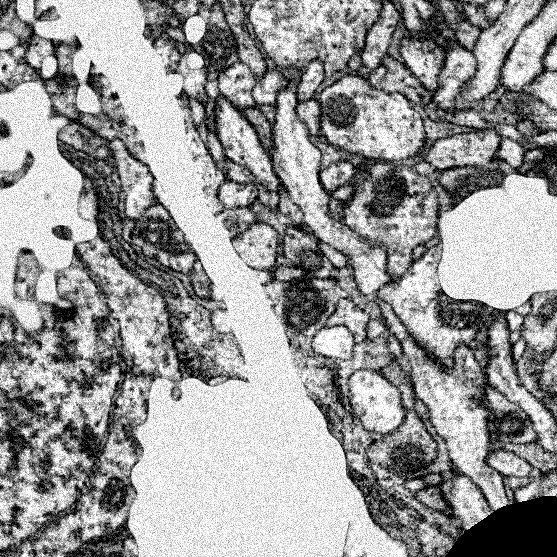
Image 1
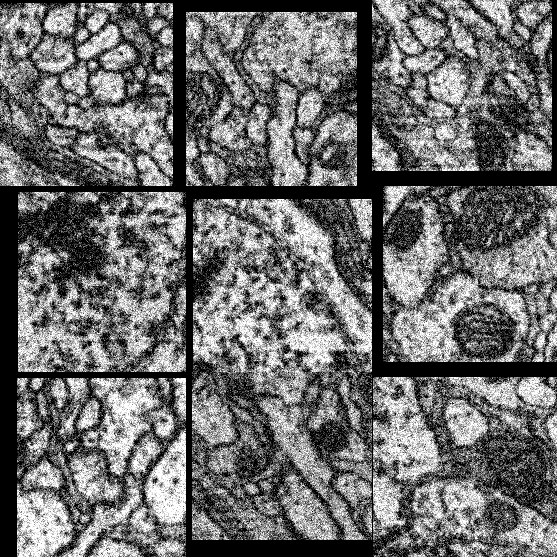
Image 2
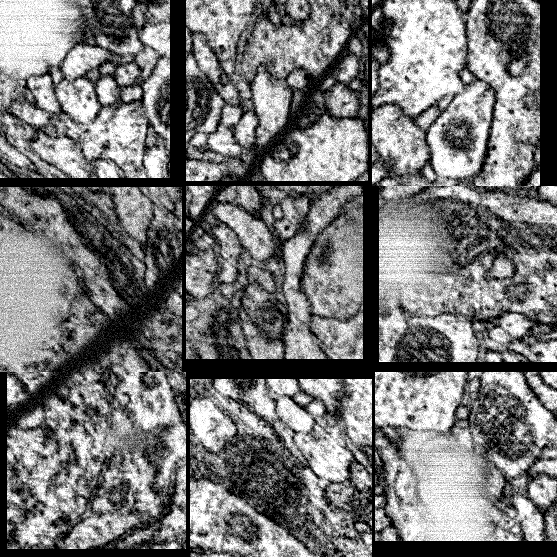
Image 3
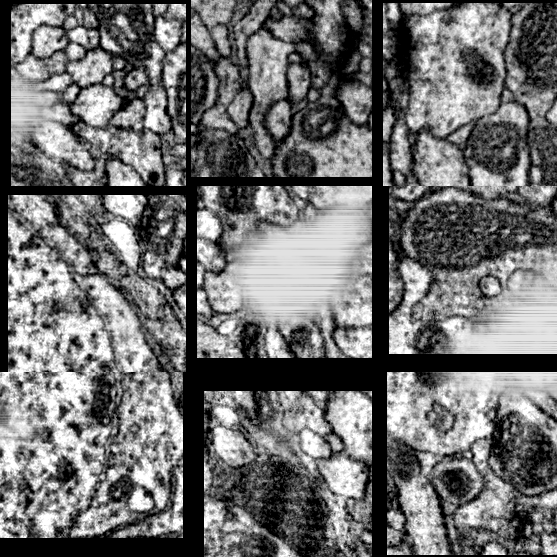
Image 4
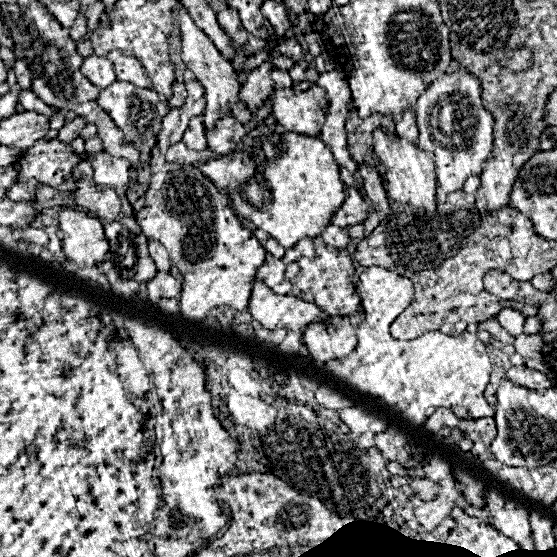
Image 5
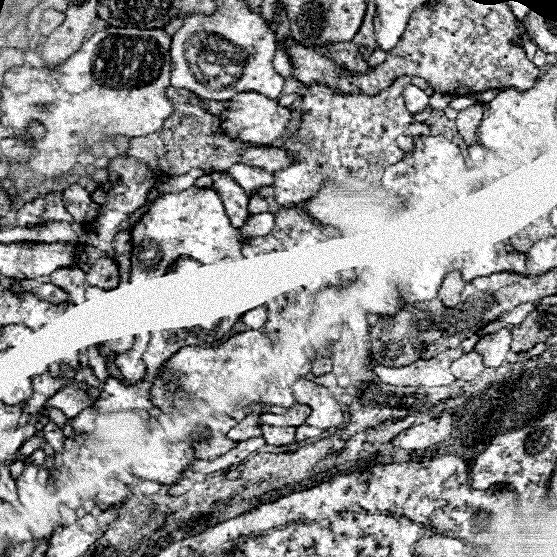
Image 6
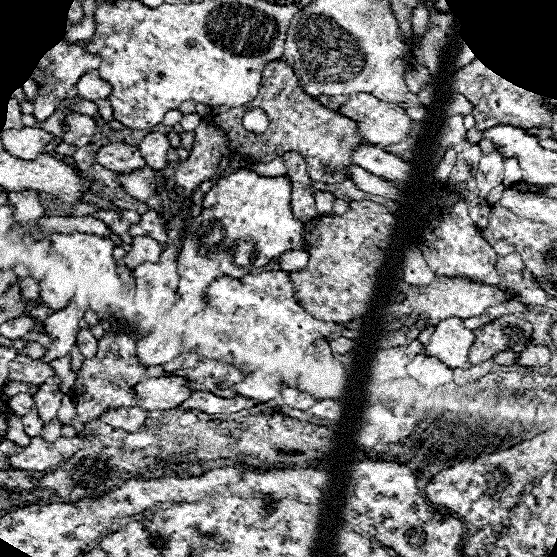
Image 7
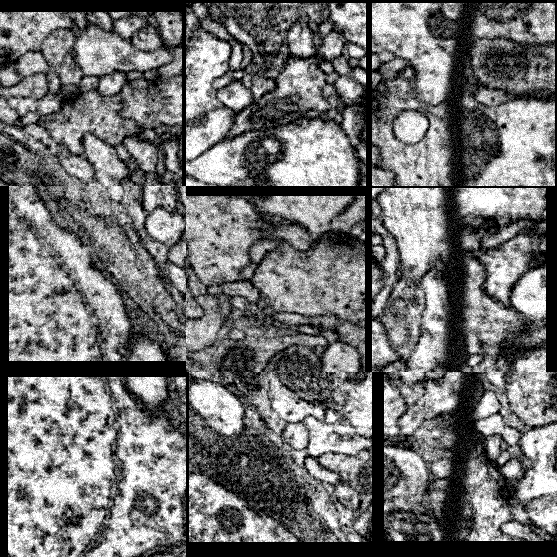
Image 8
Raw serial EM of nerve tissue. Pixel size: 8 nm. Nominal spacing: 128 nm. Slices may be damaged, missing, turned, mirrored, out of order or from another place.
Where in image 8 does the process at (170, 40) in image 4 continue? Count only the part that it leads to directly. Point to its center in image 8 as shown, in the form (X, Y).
(148, 39)

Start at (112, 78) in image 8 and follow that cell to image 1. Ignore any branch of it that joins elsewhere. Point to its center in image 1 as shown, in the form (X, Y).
(188, 9)

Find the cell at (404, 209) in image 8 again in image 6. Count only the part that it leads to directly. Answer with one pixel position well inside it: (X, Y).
(190, 138)

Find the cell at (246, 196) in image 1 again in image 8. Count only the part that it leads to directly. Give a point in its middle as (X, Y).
(168, 228)

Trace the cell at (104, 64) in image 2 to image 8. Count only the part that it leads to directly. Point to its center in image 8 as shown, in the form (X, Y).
(35, 88)

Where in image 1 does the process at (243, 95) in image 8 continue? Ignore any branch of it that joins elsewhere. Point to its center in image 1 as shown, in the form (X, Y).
(273, 82)

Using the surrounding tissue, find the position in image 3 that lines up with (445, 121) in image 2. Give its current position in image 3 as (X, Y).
(191, 307)

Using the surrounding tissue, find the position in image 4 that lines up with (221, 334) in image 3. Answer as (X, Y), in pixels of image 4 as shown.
(258, 350)

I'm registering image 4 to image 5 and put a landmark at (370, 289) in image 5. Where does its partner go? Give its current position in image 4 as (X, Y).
(400, 266)

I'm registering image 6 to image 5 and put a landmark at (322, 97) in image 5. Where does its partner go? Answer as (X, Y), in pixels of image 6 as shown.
(131, 166)

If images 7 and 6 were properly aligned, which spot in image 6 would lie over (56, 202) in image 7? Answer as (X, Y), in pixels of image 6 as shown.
(2, 277)

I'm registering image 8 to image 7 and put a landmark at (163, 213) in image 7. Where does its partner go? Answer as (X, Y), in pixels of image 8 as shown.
(278, 97)

